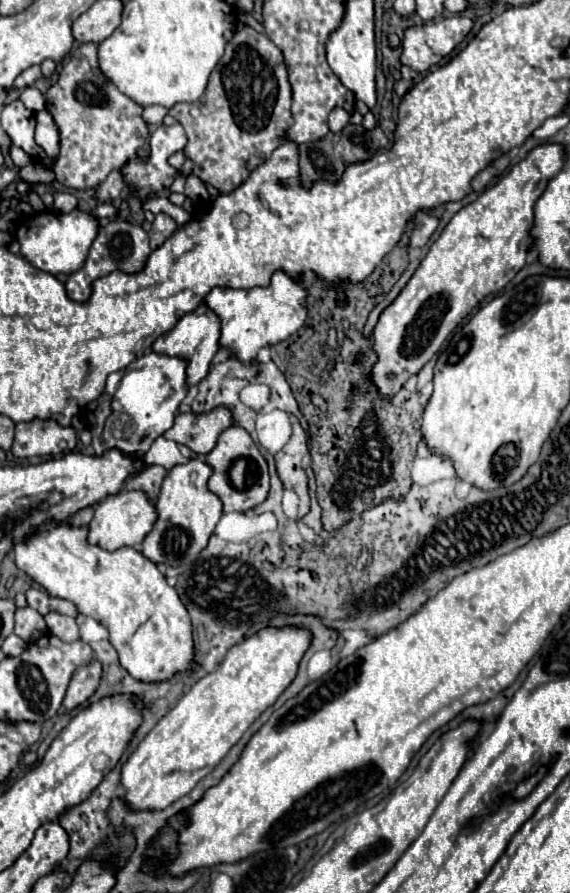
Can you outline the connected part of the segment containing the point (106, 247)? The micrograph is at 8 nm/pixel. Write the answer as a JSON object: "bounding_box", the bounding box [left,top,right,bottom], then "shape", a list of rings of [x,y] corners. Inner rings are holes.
{"bounding_box":[66,220,152,302],"shape":[[[114,220],[106,226],[102,226],[94,244],[92,244],[92,248],[90,248],[86,264],[78,272],[70,274],[68,280],[66,280],[68,298],[74,300],[74,302],[86,302],[92,296],[92,282],[102,278],[102,276],[108,276],[110,272],[116,272],[116,270],[126,272],[126,274],[140,272],[146,266],[150,252],[152,252],[150,240],[148,240],[148,234],[144,232],[142,226],[122,222],[122,220]]]}

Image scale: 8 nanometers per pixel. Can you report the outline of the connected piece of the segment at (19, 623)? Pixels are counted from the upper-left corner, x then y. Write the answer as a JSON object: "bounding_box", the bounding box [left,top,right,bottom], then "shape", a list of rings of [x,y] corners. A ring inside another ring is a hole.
{"bounding_box":[14,606,48,642],"shape":[[[26,606],[26,608],[18,608],[16,610],[16,630],[14,630],[24,642],[34,642],[38,640],[38,636],[44,636],[48,632],[44,616]]]}

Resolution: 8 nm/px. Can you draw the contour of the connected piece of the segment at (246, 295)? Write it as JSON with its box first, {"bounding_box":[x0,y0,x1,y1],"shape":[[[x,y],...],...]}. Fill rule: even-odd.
{"bounding_box":[206,270,308,360],"shape":[[[282,270],[272,274],[268,288],[252,290],[234,290],[234,288],[214,288],[206,296],[206,304],[218,314],[222,322],[220,344],[232,348],[234,354],[242,360],[254,360],[258,350],[264,346],[274,346],[288,336],[292,336],[308,316],[308,290],[300,278],[294,278]]]}

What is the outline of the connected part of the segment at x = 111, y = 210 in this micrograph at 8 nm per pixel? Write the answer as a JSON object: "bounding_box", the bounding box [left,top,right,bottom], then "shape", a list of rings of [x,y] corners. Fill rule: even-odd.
{"bounding_box":[91,202,118,218],"shape":[[[106,202],[98,204],[91,214],[96,218],[113,218],[117,215],[117,213],[118,210],[112,203]]]}

